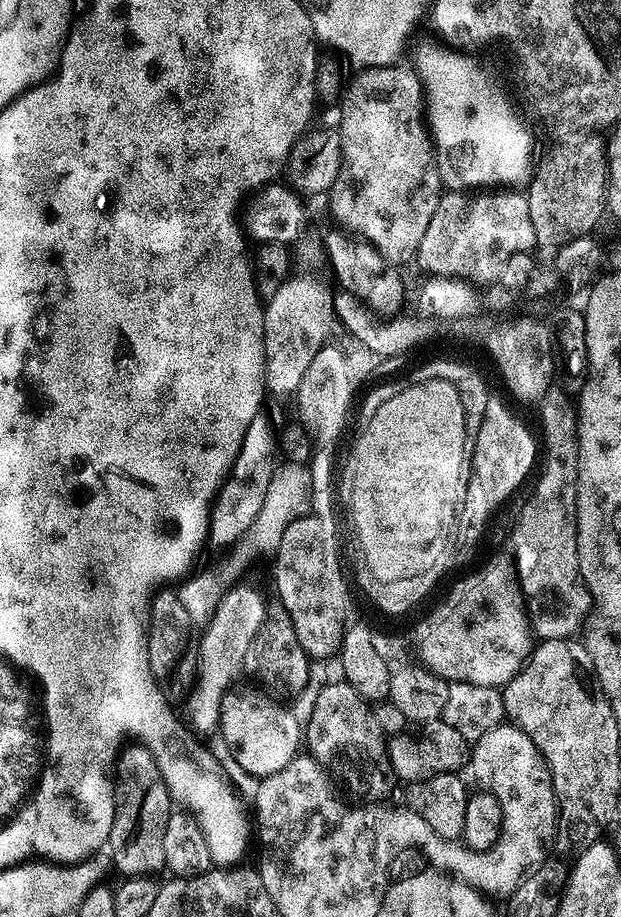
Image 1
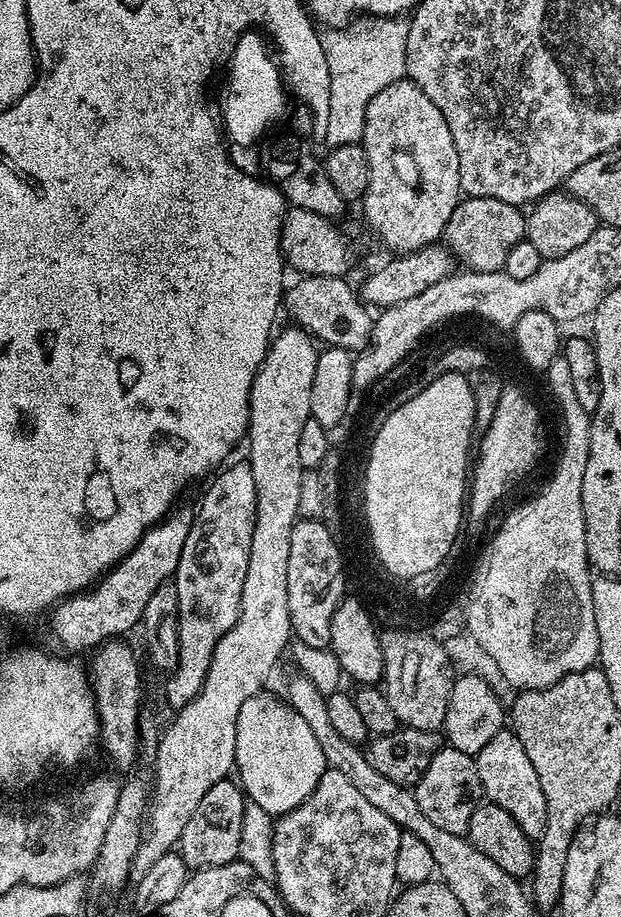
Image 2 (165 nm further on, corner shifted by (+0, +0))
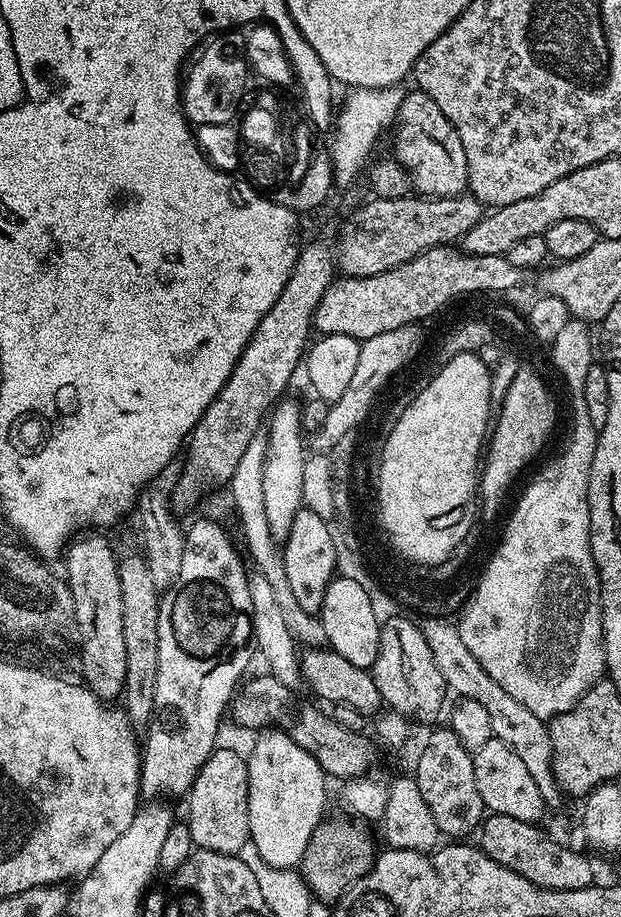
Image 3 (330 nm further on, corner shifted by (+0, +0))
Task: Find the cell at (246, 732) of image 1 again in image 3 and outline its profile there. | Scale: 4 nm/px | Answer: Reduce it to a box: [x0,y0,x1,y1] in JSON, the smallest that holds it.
[247,729,326,869]

